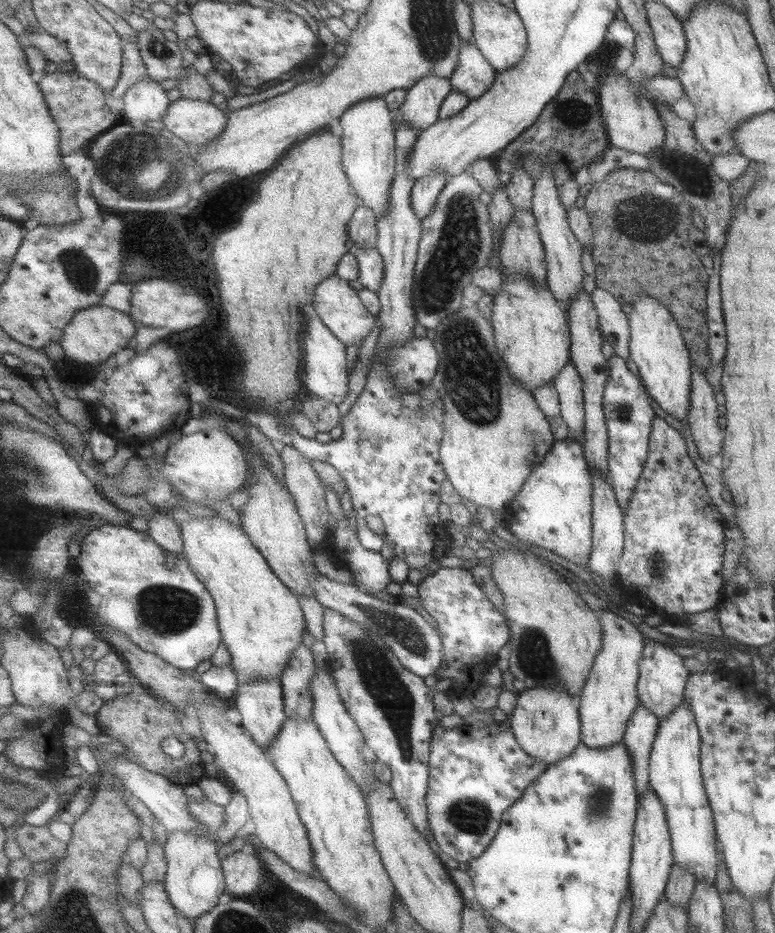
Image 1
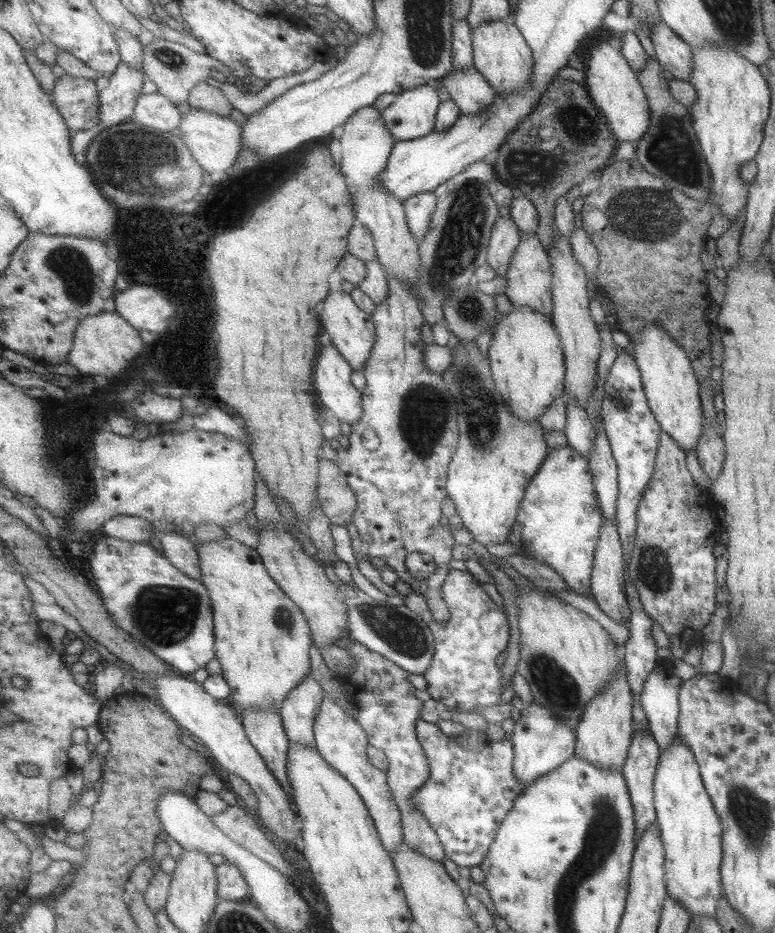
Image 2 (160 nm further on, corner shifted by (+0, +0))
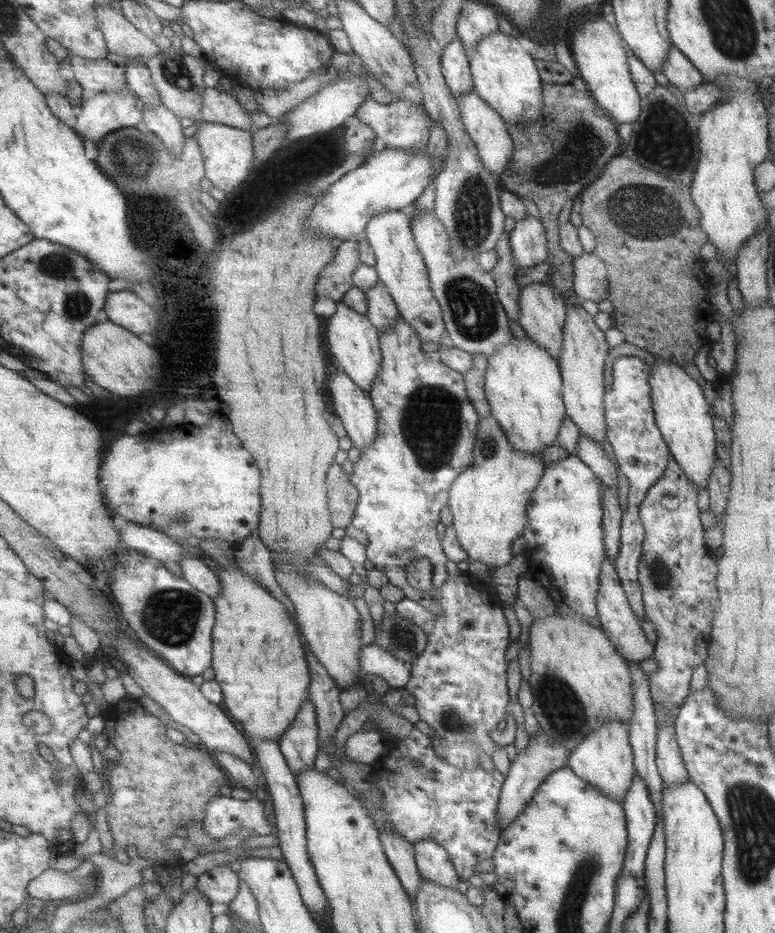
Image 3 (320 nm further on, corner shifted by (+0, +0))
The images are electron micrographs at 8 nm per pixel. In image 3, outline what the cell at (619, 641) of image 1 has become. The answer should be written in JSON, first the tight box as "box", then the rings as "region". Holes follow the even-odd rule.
{"box":[565,718,634,802],"region":[[[606,718],[598,724],[583,740],[569,753],[565,762],[571,772],[602,792],[607,798],[623,802],[632,783],[634,766],[632,750],[628,741],[628,727],[616,718]]]}

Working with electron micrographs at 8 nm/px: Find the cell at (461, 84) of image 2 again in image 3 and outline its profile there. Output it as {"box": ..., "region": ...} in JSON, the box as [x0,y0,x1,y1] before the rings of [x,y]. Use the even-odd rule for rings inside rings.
{"box":[458,90,514,178],"region":[[[476,90],[458,99],[467,132],[477,145],[484,165],[496,178],[506,170],[514,143],[509,137],[509,125],[487,104]]]}

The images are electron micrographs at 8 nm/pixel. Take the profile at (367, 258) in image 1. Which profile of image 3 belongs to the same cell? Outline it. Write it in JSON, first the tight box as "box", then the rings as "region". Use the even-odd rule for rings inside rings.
{"box":[366,281,400,333],"region":[[[379,281],[377,286],[367,290],[366,293],[369,299],[367,315],[380,333],[398,324],[400,312],[397,303],[383,281]]]}

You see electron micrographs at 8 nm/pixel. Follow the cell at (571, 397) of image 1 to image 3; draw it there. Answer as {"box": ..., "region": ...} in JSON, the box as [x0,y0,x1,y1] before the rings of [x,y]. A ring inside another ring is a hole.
{"box":[575,434,617,489],"region":[[[579,434],[575,456],[593,472],[603,486],[617,489],[616,468],[605,455],[601,444]]]}

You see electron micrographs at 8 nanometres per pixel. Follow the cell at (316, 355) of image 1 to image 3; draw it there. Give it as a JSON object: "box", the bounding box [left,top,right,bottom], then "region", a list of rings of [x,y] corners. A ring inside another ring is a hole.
{"box":[329,367,379,451],"region":[[[340,367],[333,370],[329,390],[333,412],[342,420],[354,447],[367,451],[379,433],[379,414],[369,391],[361,390]]]}

